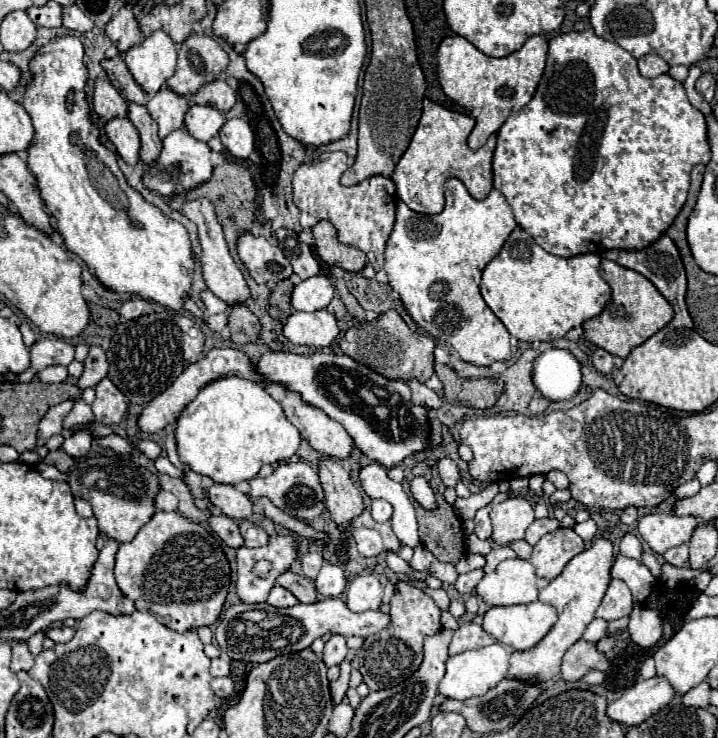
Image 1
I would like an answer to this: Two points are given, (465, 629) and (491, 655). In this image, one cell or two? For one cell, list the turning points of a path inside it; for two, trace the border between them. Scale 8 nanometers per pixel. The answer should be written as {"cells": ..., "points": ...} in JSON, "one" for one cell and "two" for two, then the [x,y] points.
{"cells":"two","points":[[449,656],[455,656],[456,654],[461,654],[466,650],[477,650],[478,648],[483,648],[484,646],[489,646],[497,643]]}

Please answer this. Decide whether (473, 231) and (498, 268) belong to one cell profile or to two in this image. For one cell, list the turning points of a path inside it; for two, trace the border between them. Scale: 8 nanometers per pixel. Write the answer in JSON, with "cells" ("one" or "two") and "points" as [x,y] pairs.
{"cells":"two","points":[[490,307],[482,298],[479,289],[480,277],[484,268],[490,263],[490,260],[500,253],[504,242],[508,240],[517,225]]}

